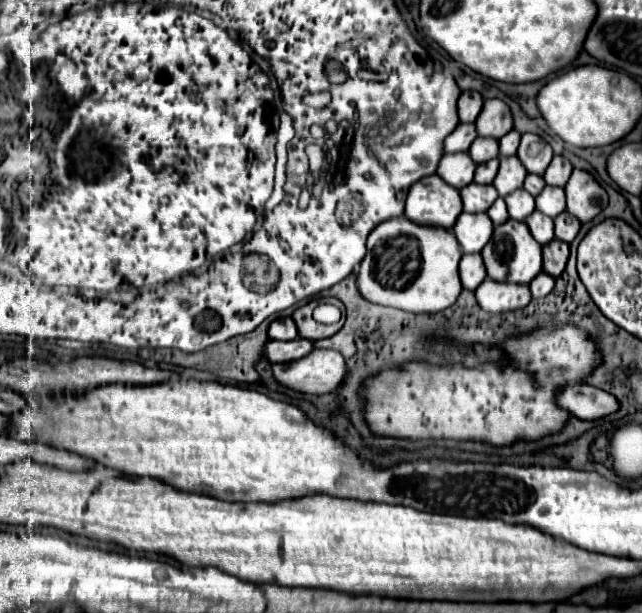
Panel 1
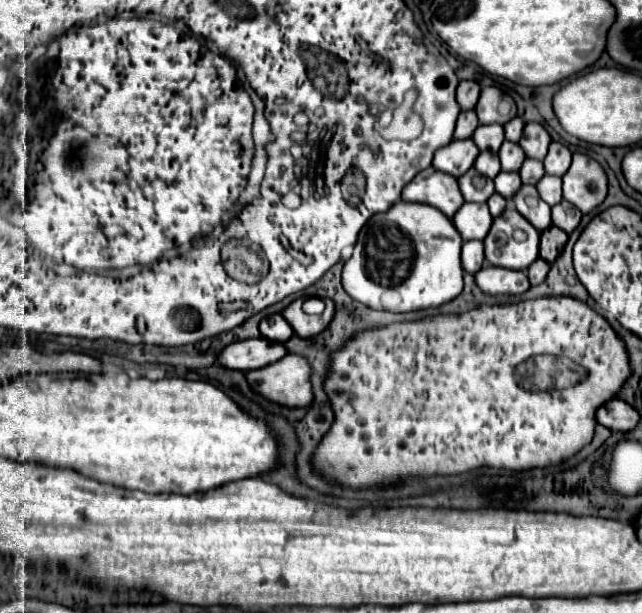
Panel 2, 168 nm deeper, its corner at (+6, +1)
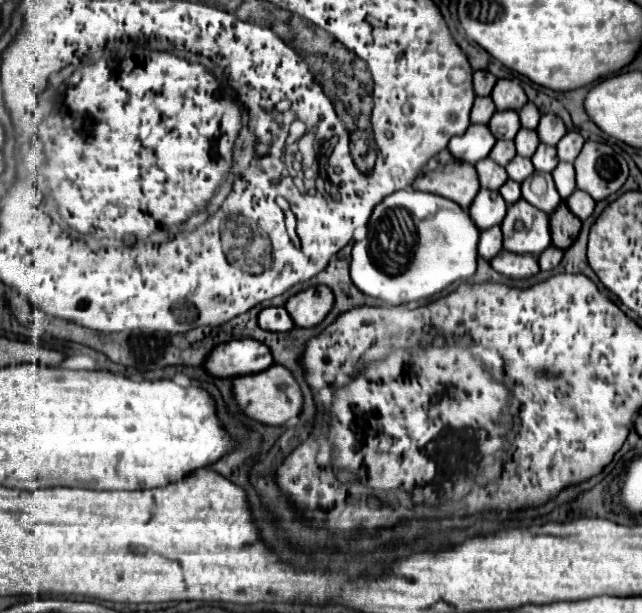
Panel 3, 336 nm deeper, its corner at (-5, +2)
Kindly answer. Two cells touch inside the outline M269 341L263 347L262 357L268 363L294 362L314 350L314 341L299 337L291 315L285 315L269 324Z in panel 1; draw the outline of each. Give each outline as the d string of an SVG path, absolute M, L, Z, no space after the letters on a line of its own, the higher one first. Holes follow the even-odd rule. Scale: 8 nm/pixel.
M291 315L273 320L269 324L268 335L269 339L278 341L290 341L299 337L297 325L295 325Z
M298 337L290 341L269 339L263 347L262 357L265 357L268 363L287 363L303 358L311 350L314 350L314 341L307 341L305 338Z

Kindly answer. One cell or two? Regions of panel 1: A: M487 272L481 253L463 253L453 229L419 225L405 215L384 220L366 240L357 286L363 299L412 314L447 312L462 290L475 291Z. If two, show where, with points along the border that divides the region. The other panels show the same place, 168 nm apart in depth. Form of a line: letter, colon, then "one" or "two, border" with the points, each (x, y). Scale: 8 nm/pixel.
A: two, border (464, 253), (458, 264), (458, 273), (463, 289)

